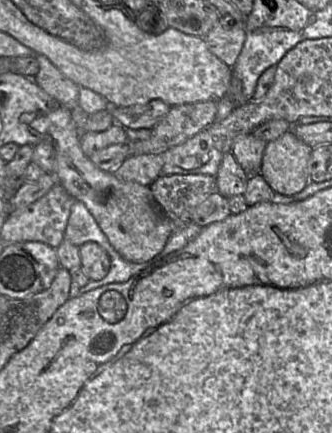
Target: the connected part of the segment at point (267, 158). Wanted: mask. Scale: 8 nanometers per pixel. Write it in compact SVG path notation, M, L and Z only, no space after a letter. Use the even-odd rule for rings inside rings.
M291 129L287 130L276 140L267 142L260 174L274 191L293 196L301 192L309 183L308 161L311 152L312 147L298 139Z

